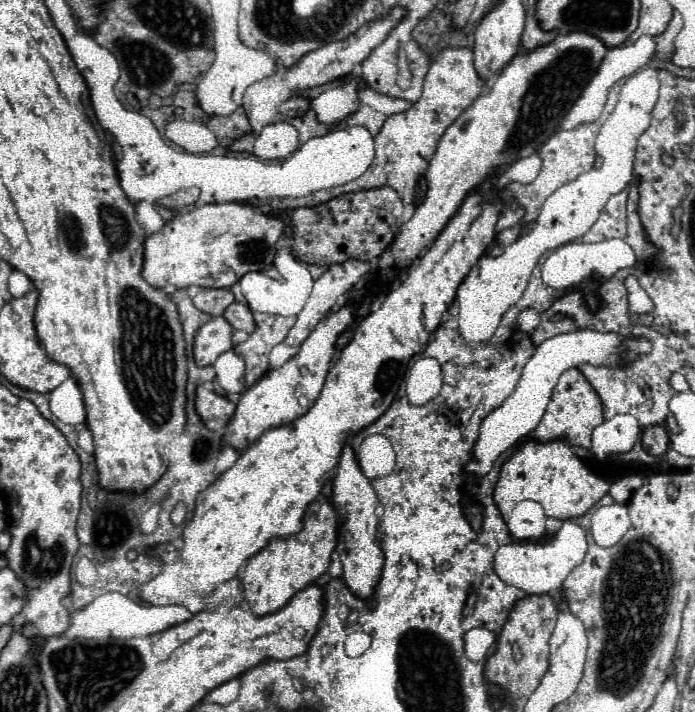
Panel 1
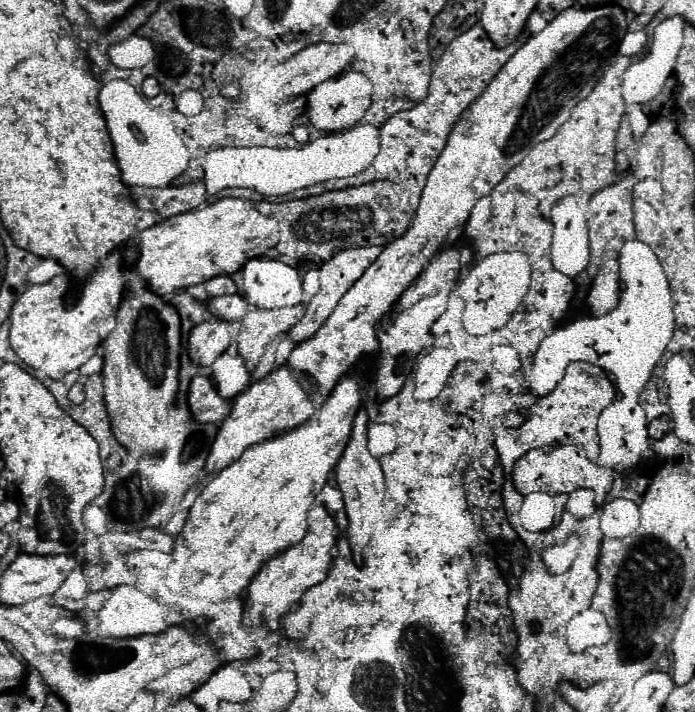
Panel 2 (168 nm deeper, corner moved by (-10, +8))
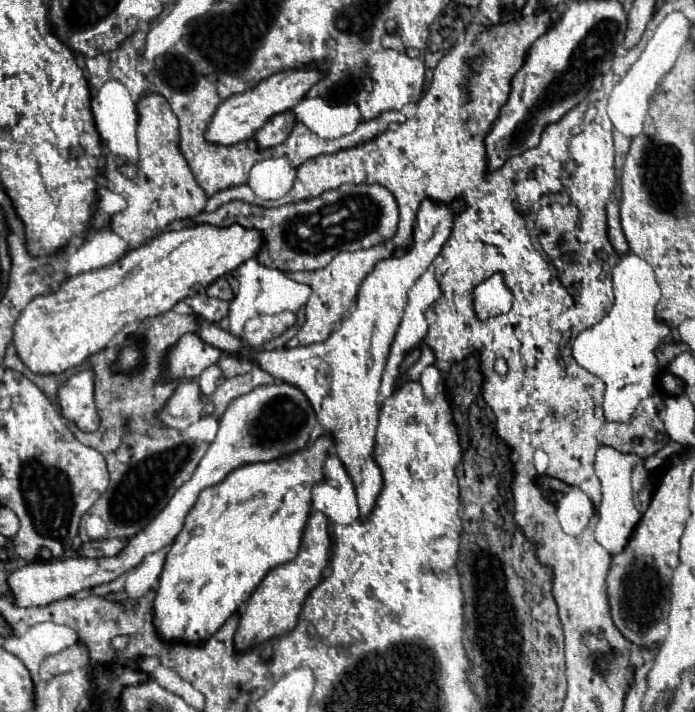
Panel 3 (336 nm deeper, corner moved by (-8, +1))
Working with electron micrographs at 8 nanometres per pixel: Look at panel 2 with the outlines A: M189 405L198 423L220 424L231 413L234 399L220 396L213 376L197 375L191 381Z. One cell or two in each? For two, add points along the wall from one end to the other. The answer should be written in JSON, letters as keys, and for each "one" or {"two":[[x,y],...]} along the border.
{"A":"one"}

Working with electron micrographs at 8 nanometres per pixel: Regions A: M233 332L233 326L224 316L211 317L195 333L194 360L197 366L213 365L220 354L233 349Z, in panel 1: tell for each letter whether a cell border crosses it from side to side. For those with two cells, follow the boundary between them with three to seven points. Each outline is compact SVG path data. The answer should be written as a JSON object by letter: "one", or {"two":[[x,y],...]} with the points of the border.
{"A":"one"}

